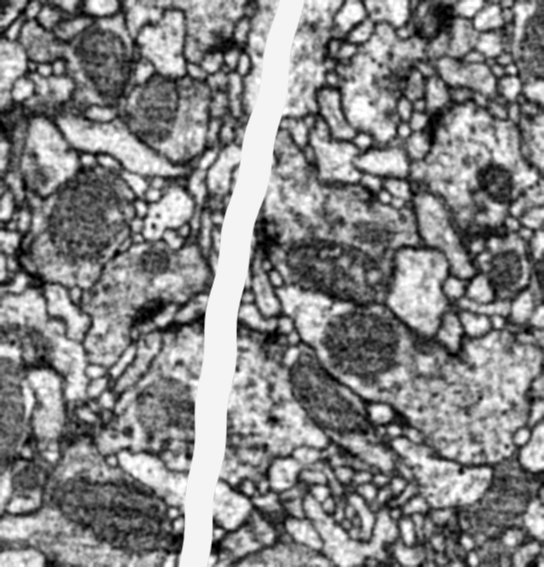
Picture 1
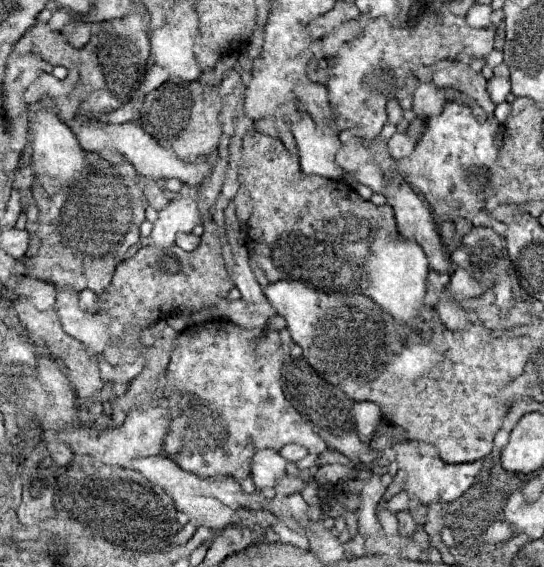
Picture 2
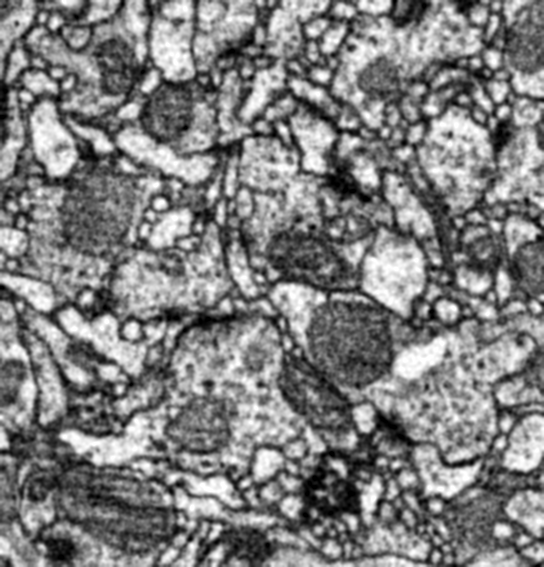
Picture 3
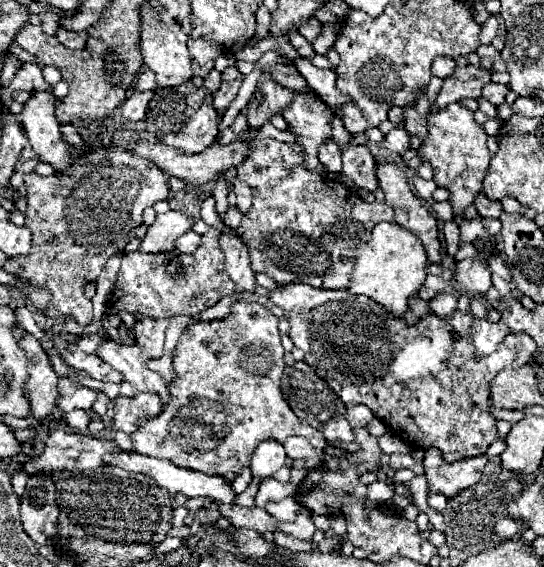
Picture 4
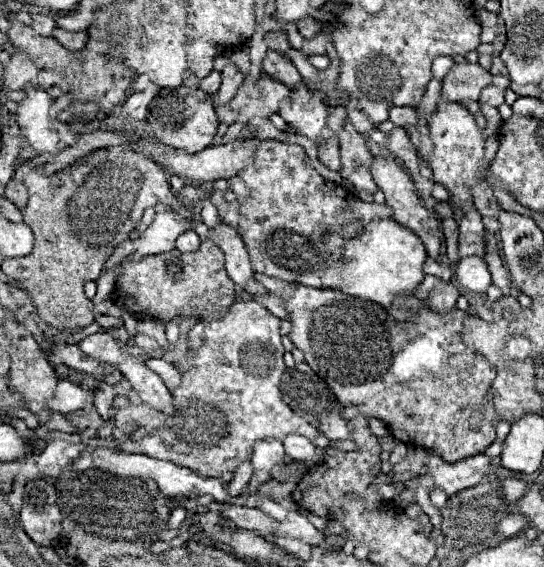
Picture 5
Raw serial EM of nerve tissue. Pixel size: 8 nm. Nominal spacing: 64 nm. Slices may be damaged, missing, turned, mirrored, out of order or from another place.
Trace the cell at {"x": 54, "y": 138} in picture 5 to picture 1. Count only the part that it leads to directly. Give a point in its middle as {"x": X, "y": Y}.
{"x": 48, "y": 160}

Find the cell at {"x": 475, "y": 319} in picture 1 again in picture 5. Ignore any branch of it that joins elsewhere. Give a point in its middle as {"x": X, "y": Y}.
{"x": 445, "y": 297}

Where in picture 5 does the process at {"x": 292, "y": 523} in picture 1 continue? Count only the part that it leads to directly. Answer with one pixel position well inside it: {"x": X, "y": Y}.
{"x": 291, "y": 546}

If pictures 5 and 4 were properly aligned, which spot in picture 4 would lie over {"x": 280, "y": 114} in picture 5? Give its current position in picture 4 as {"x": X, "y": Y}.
{"x": 280, "y": 114}

